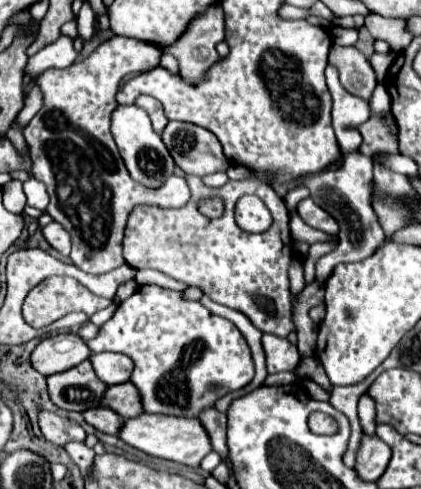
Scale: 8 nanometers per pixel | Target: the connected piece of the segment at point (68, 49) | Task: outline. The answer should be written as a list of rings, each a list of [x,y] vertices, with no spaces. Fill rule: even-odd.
[[[59,37],[51,45],[43,47],[39,53],[29,57],[25,73],[29,73],[31,77],[37,77],[39,73],[43,73],[49,67],[57,67],[57,69],[69,67],[75,59],[77,59],[77,51],[73,49],[73,39]]]

